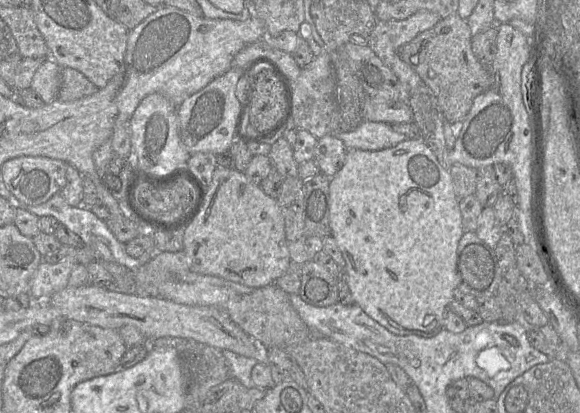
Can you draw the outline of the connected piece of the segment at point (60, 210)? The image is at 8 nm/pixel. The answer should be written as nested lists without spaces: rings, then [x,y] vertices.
[[[60,192],[43,204],[24,208],[38,217],[54,217],[60,224],[78,235],[86,246],[105,244],[114,262],[132,272],[136,272],[143,265],[142,261],[126,253],[125,244],[116,239],[106,221],[99,219],[90,208],[83,205],[70,206]]]

